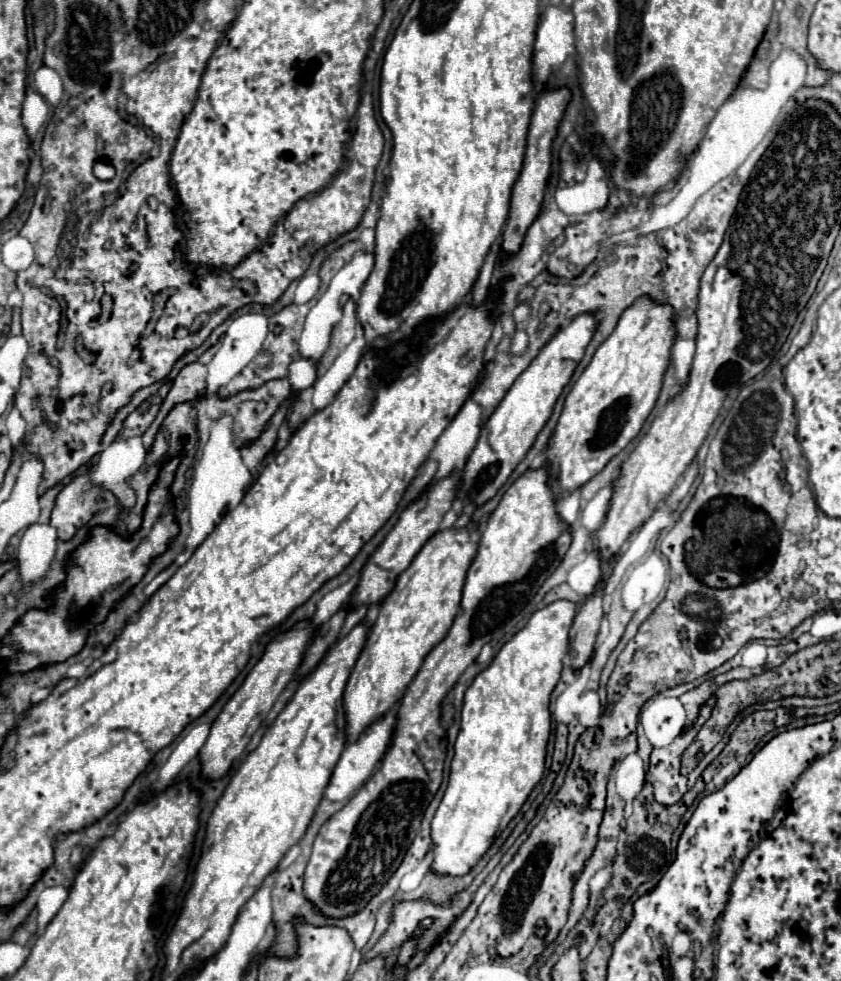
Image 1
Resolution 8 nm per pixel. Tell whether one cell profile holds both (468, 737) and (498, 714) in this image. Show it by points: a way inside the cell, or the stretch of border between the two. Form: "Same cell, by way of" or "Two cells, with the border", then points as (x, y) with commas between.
Same cell, by way of (482, 729)

